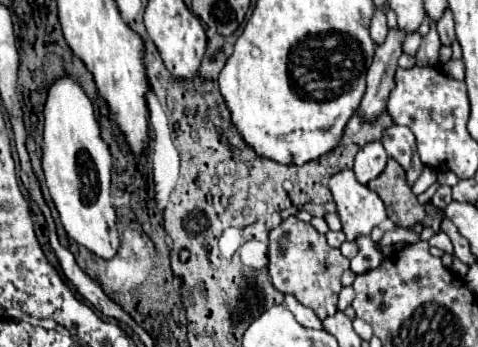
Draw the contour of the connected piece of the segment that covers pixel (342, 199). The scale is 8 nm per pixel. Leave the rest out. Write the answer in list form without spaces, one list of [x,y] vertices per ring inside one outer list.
[[[341,171],[331,177],[329,189],[337,205],[337,215],[343,225],[347,241],[355,241],[361,235],[371,235],[383,219],[387,219],[385,205],[377,193],[367,189],[355,179],[353,171]]]

